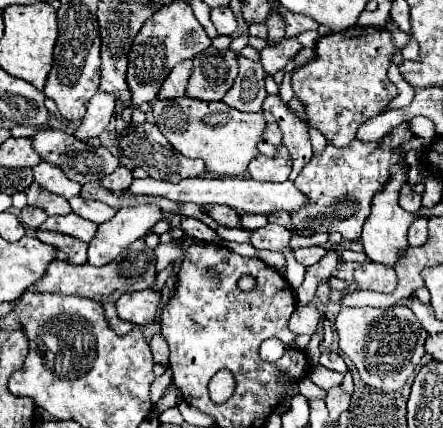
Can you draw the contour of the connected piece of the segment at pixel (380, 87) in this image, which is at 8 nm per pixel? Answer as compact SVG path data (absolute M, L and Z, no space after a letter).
M350 27L320 37L314 51L314 59L292 71L292 89L304 105L310 127L320 129L334 147L350 145L358 127L382 113L382 107L396 97L396 87L386 75L394 55L390 33L384 27Z

